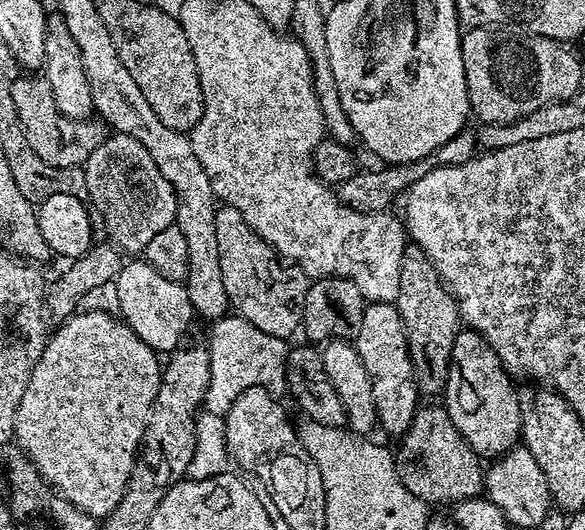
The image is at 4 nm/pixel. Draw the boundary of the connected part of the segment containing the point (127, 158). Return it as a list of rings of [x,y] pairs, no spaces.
[[[115,132],[109,133],[109,135],[105,142],[104,139],[97,141],[96,146],[89,151],[87,158],[82,163],[84,186],[88,189],[89,199],[87,198],[87,201],[95,213],[96,210],[100,213],[100,218],[104,221],[104,230],[109,234],[105,235],[121,251],[136,250],[136,252],[140,252],[143,251],[146,240],[150,240],[150,236],[154,236],[154,232],[175,223],[176,197],[172,191],[172,185],[166,180],[166,176],[162,176],[162,172],[158,172],[158,164],[154,164],[154,160],[150,160],[150,152],[146,152],[146,148],[142,148],[142,144],[138,144],[138,140]]]

